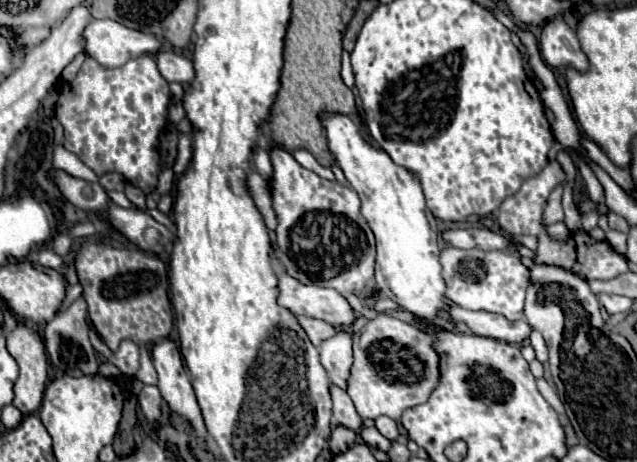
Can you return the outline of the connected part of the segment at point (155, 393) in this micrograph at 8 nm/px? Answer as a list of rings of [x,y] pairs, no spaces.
[[[145,385],[139,393],[139,403],[141,403],[141,409],[149,423],[155,423],[161,417],[163,397],[161,397],[161,391],[157,385]]]

